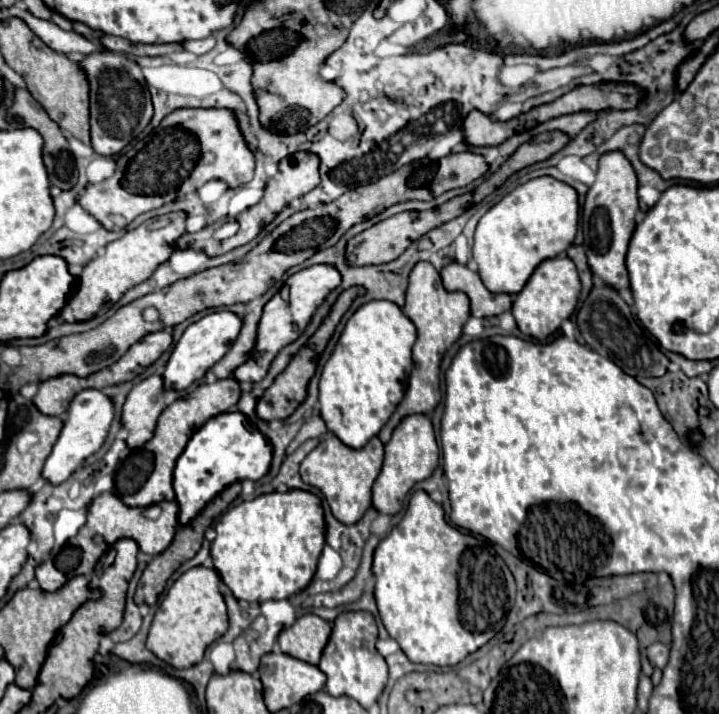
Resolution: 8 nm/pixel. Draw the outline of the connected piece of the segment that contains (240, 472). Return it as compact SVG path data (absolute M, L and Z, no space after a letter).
M224 412L210 418L194 432L184 452L178 456L174 468L174 492L180 508L178 520L182 526L186 526L206 506L206 502L216 498L216 494L220 494L228 484L246 478L260 480L268 472L272 446L256 428L248 430L244 422L246 418L240 412Z

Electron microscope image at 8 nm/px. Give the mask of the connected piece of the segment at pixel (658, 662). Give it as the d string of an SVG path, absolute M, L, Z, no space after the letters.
M654 642L654 644L648 646L646 652L648 652L648 660L650 660L654 666L658 666L658 668L664 668L664 666L666 666L666 662L668 662L668 652L670 652L670 648L668 648L666 644Z

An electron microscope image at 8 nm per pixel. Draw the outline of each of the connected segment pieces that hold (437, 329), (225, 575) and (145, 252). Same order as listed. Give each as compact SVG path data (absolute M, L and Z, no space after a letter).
M418 262L408 278L408 290L406 290L406 304L404 304L406 316L414 322L418 330L418 338L414 342L414 370L410 374L408 390L390 416L390 420L380 430L380 440L386 444L392 436L392 430L398 426L398 422L408 414L428 414L442 398L440 394L440 362L444 352L460 338L462 326L470 316L470 300L464 292L450 292L444 288L442 278L438 270L430 262Z
M288 490L288 492L268 492L254 500L240 502L232 506L216 524L216 540L212 542L214 568L222 576L222 582L232 590L236 600L246 602L266 602L284 600L294 592L308 586L316 572L320 552L324 548L324 510L320 498L308 490Z
M172 212L158 220L150 220L140 224L136 230L126 232L126 236L110 242L100 256L90 260L82 274L78 276L78 290L68 298L66 306L60 310L58 318L62 322L80 322L106 312L108 306L116 304L126 290L148 280L152 272L170 258L174 252L172 242L176 242L184 234L184 212Z

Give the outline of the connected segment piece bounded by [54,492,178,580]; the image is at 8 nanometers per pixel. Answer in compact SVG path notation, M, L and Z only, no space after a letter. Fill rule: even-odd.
M104 492L100 496L96 496L90 504L88 504L88 518L86 518L86 524L78 530L76 538L72 540L72 544L80 550L60 550L60 556L57 556L54 560L55 566L64 572L68 576L68 580L76 574L84 574L84 576L90 576L96 562L100 560L100 556L120 538L132 538L138 542L138 548L140 552L146 552L150 556L156 556L160 552L164 552L174 534L176 534L176 528L178 528L178 522L176 522L176 502L162 502L162 512L156 520L144 516L144 510L142 508L128 508L124 506L114 494L110 492ZM80 562L80 566L78 566Z

